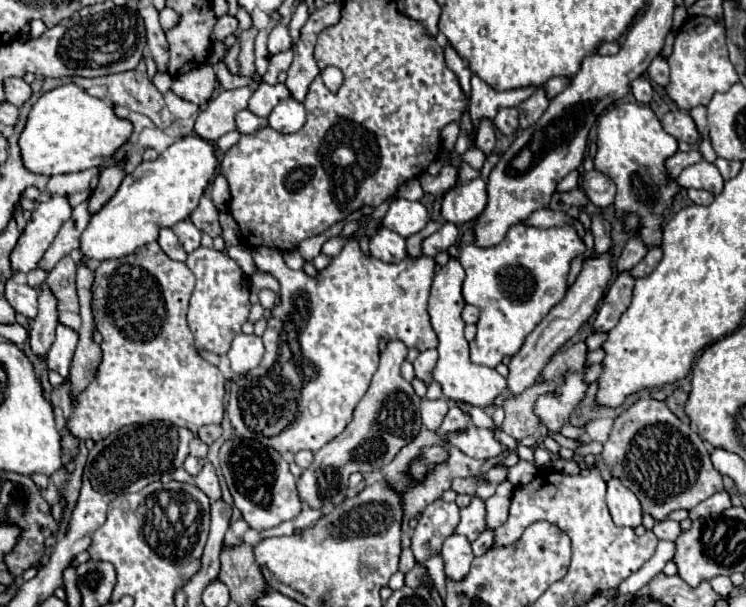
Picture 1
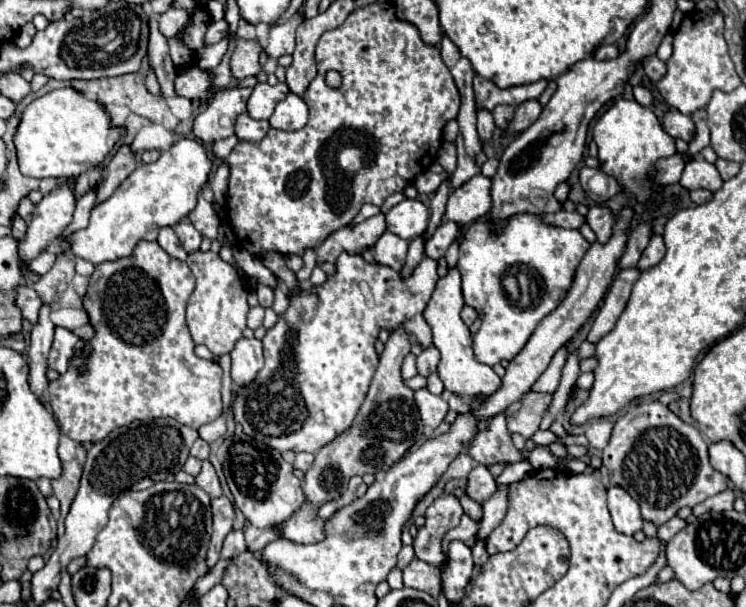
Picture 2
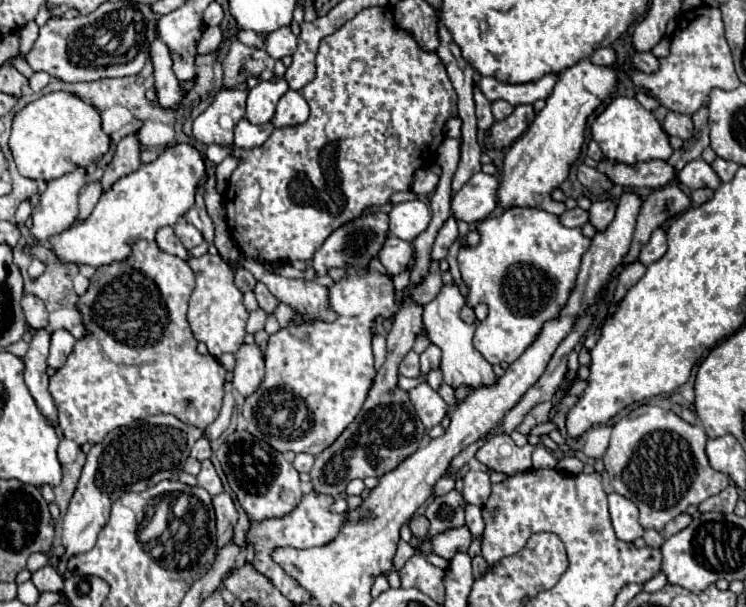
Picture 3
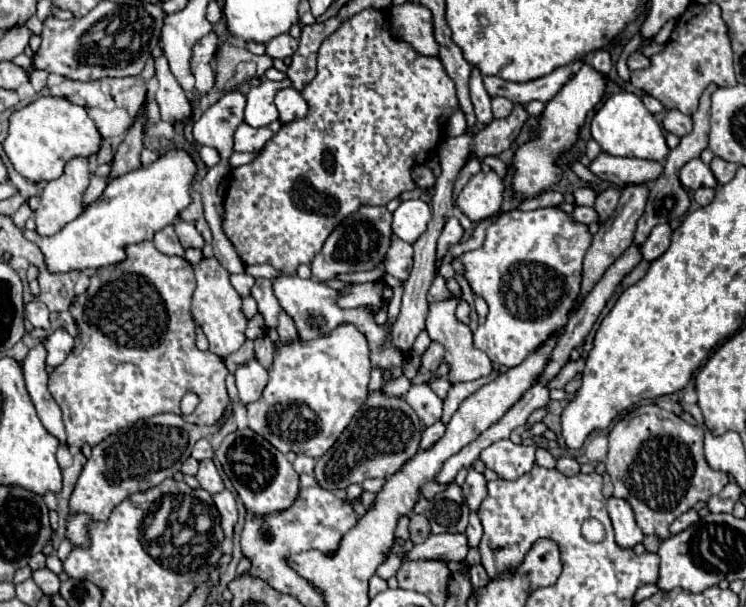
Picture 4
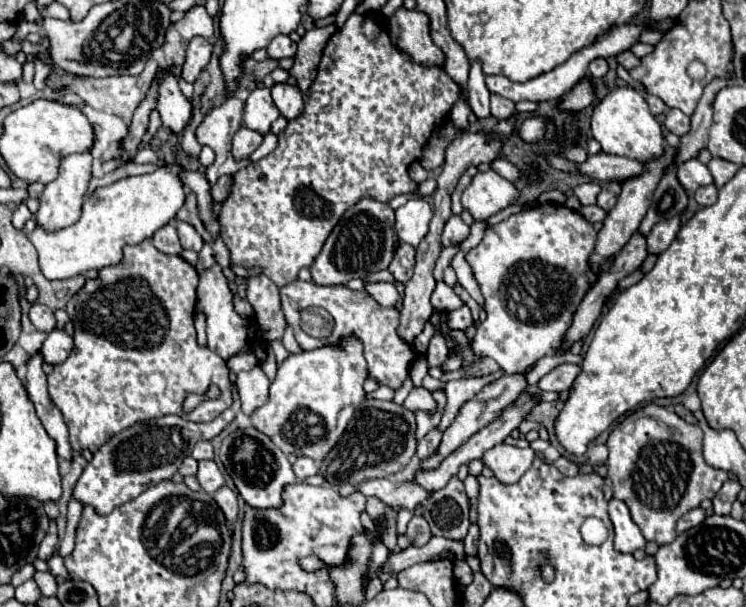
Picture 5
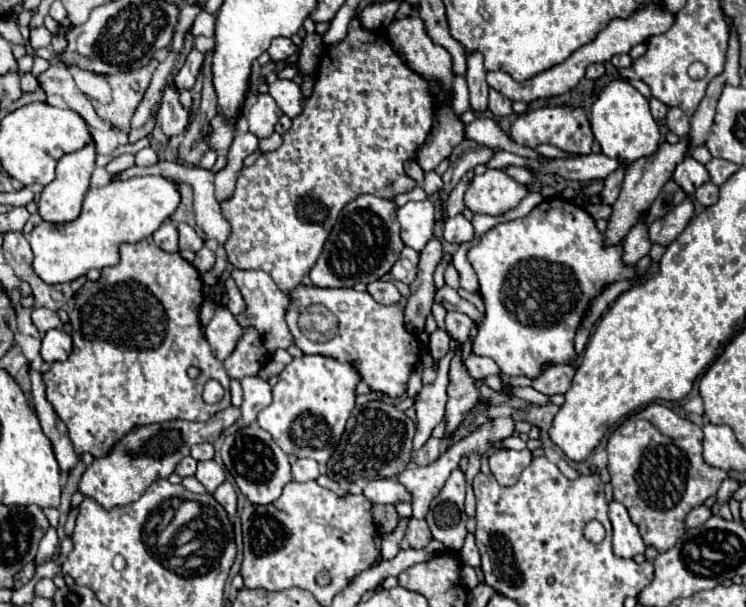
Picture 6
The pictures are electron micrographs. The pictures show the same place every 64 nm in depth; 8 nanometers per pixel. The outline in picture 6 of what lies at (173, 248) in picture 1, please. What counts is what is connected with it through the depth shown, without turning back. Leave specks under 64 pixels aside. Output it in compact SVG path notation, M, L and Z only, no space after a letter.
M166 220L156 232L154 232L154 242L166 250L166 252L176 252L178 250L178 230L176 224Z

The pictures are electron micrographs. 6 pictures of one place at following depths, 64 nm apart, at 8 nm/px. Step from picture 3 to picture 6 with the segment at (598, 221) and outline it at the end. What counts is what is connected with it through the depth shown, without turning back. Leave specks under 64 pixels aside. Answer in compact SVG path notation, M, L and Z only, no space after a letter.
M620 162L618 170L614 170L614 172L604 180L604 188L602 188L602 192L600 192L600 202L602 202L602 204L610 204L610 206L612 206L612 204L616 202L628 166L630 166L628 162Z

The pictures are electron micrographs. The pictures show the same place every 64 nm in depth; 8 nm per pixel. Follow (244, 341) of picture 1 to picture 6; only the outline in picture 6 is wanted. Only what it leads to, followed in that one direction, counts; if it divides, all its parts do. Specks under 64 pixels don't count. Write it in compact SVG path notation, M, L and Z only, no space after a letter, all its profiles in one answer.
M246 376L240 384L244 390L244 402L240 408L242 422L244 426L250 426L256 420L258 412L272 402L272 390L270 390L270 384L258 376Z

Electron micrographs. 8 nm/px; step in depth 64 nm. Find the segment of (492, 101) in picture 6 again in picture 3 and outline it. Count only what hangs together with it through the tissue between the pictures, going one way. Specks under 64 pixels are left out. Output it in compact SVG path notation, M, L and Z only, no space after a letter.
M496 100L496 102L492 102L492 114L494 114L496 120L508 118L508 116L512 114L512 110L514 110L514 106L508 104L506 100Z

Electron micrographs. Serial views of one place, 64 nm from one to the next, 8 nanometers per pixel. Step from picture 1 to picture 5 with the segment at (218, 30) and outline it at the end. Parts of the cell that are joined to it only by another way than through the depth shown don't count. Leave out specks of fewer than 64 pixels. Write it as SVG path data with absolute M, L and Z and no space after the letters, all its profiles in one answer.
M198 36L192 38L190 44L188 44L188 50L186 50L186 60L184 60L180 78L190 82L190 84L194 84L194 80L200 74L200 70L208 64L210 54L212 54L212 46L206 44L206 40L202 40Z

